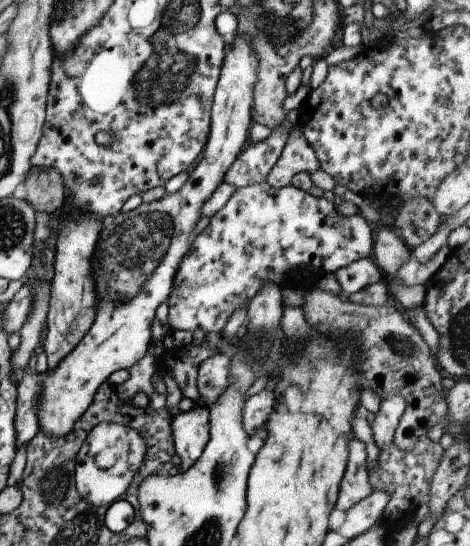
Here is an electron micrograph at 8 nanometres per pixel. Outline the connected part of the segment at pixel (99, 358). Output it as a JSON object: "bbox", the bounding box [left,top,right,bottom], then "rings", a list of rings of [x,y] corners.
{"bbox":[38,32,258,438],"rings":[[[234,32],[230,43],[223,44],[222,66],[212,96],[210,108],[209,133],[201,152],[200,161],[192,172],[187,174],[187,179],[180,189],[173,194],[167,194],[160,200],[151,203],[141,203],[136,209],[128,212],[118,212],[109,217],[103,223],[102,230],[98,234],[96,248],[90,256],[90,276],[94,276],[94,290],[99,298],[98,308],[94,322],[88,332],[78,341],[78,344],[70,350],[70,354],[62,356],[60,363],[54,370],[47,370],[40,377],[42,396],[38,402],[38,430],[50,438],[60,438],[72,430],[74,422],[86,412],[92,402],[96,389],[106,381],[106,378],[116,370],[128,369],[136,364],[152,346],[150,324],[155,317],[155,310],[167,300],[172,288],[174,274],[178,270],[178,264],[182,256],[190,248],[190,236],[194,230],[194,224],[200,218],[202,204],[210,198],[214,188],[222,182],[224,172],[230,168],[230,164],[236,160],[244,145],[247,143],[249,126],[252,121],[252,92],[256,82],[258,58],[254,54],[254,48],[250,46],[250,36]]]}

